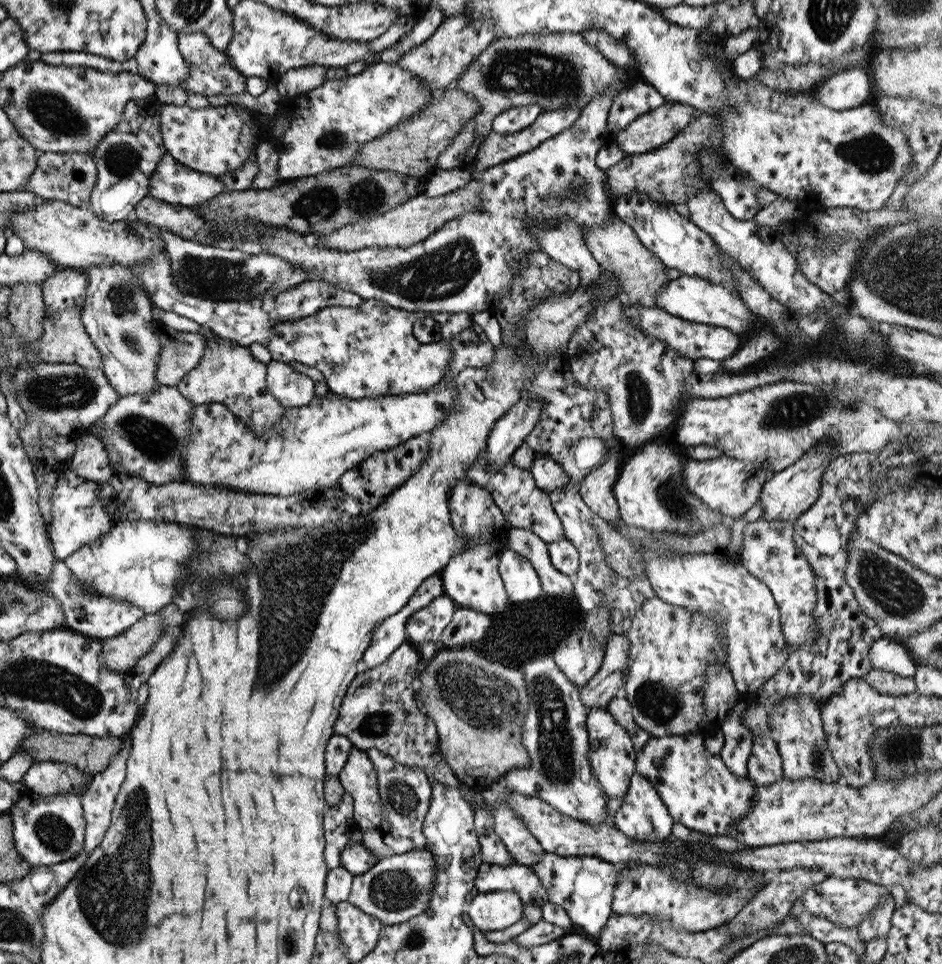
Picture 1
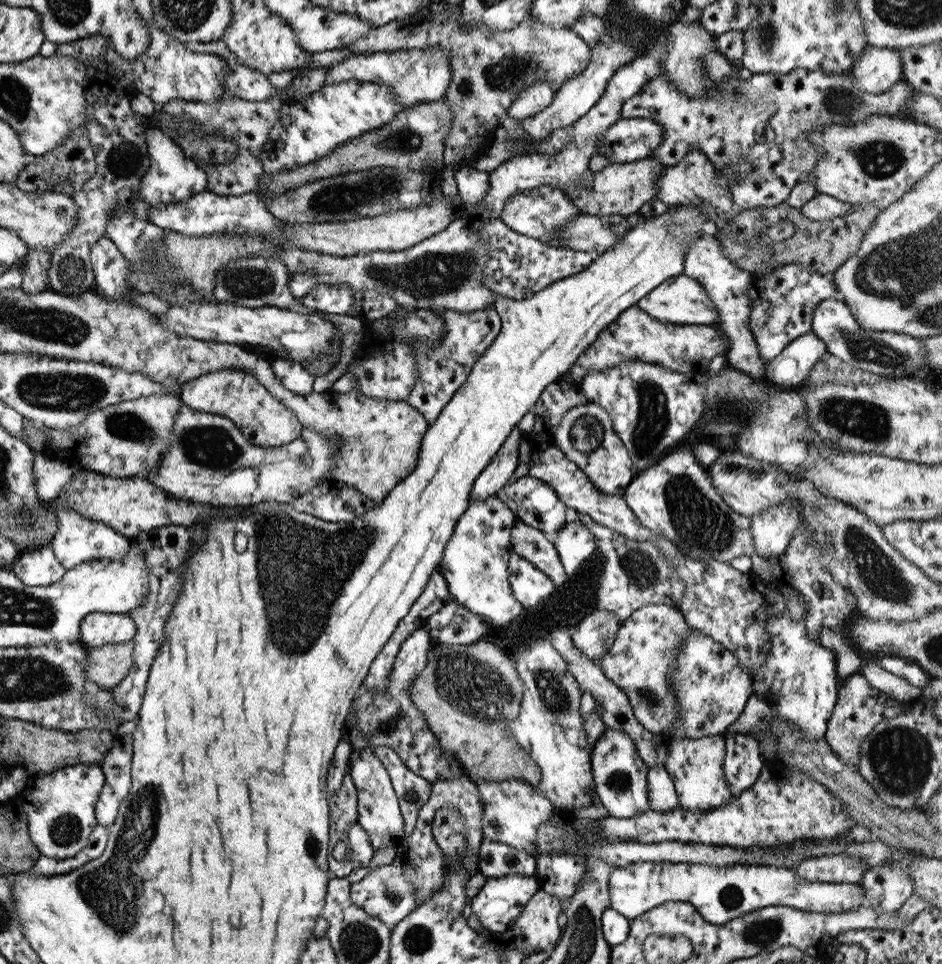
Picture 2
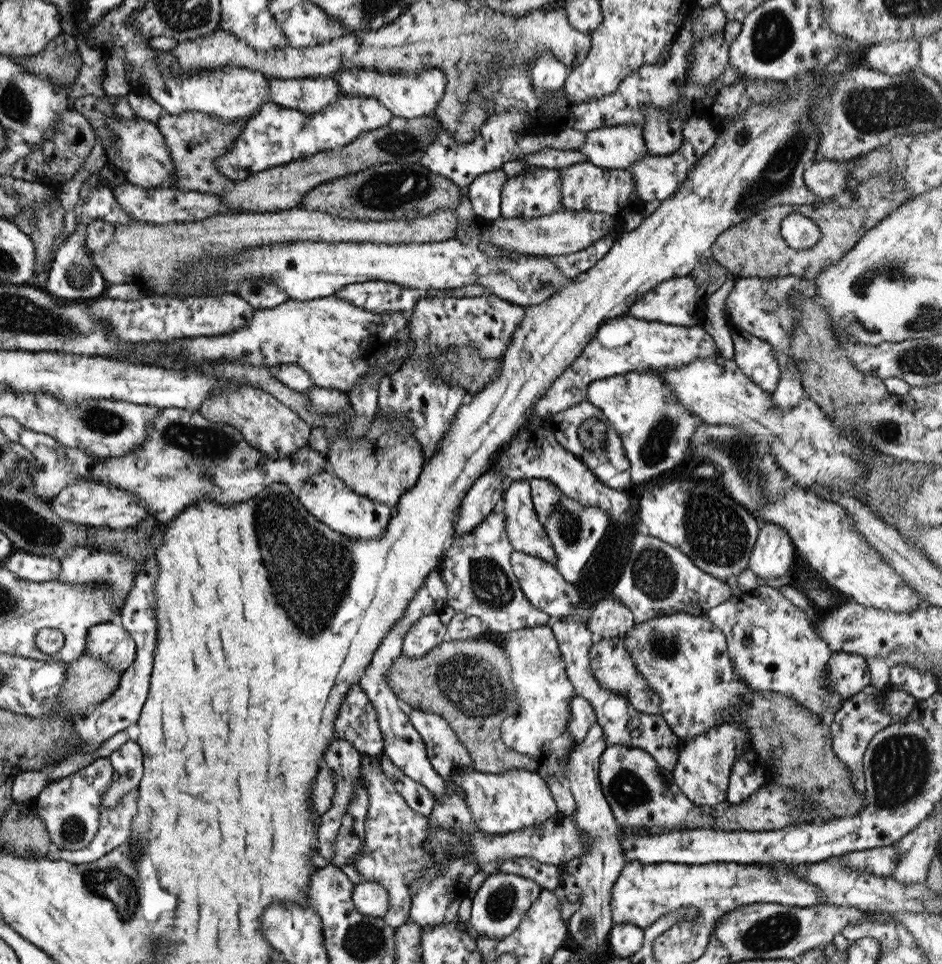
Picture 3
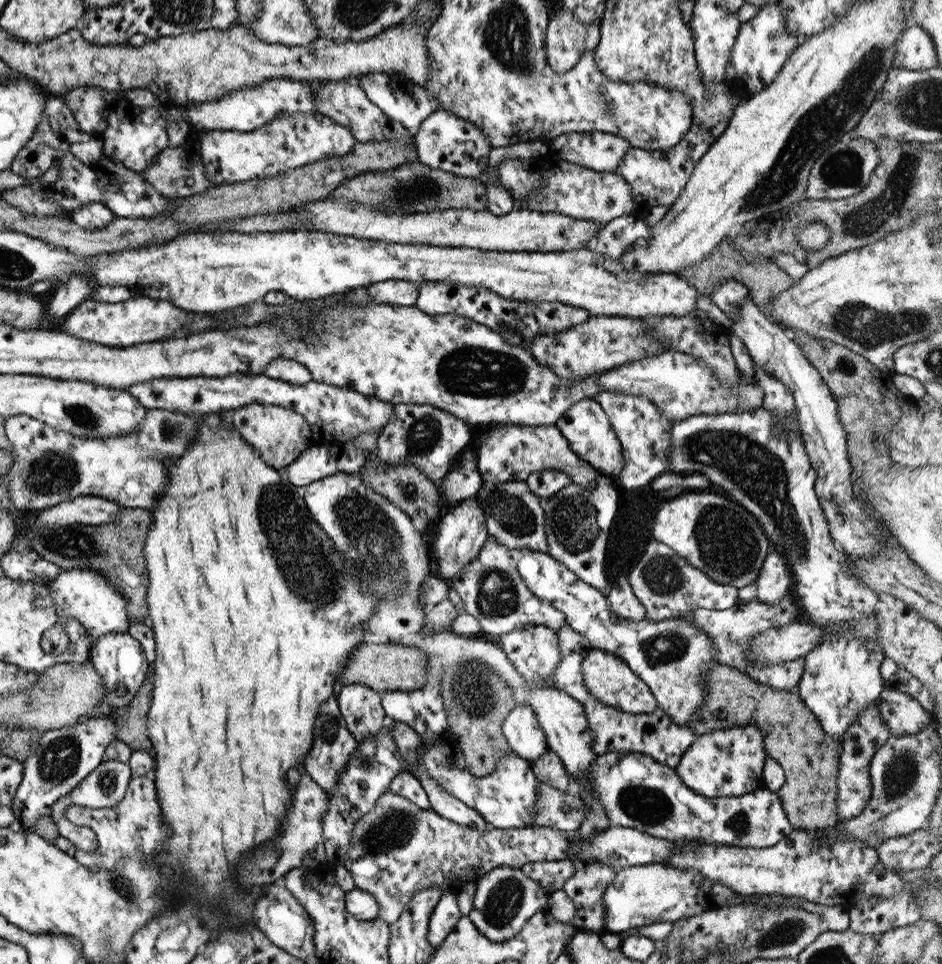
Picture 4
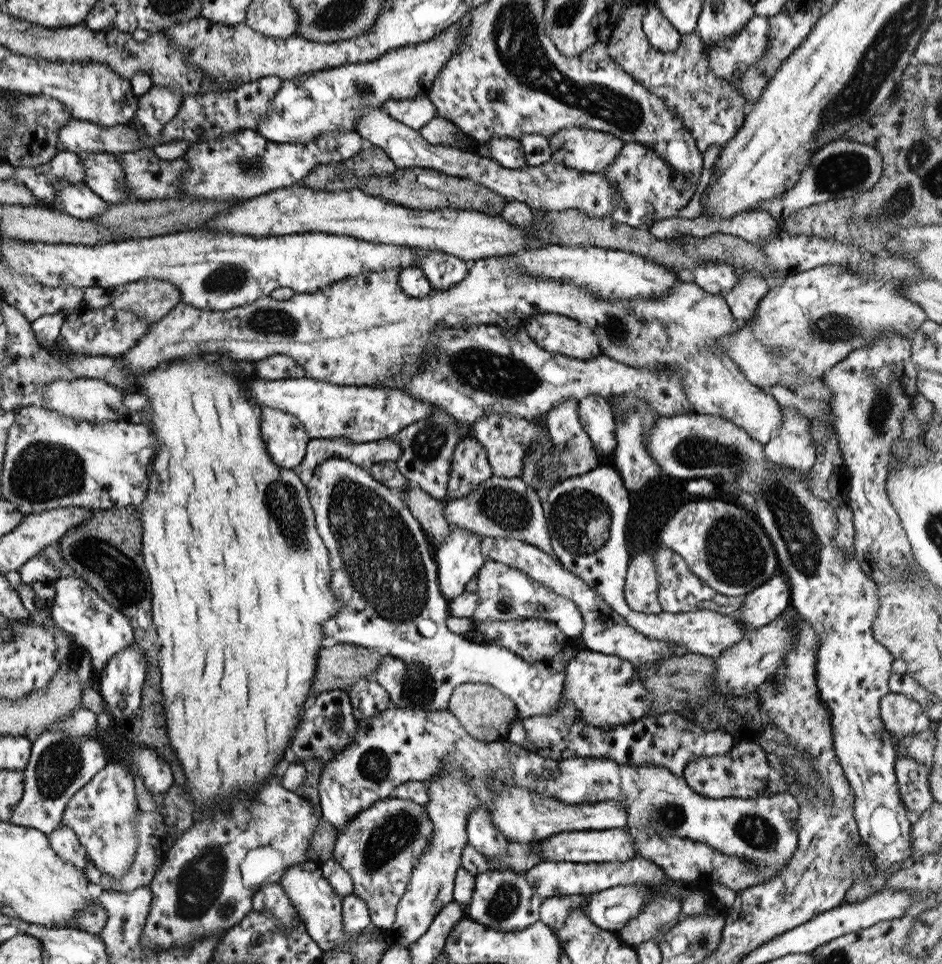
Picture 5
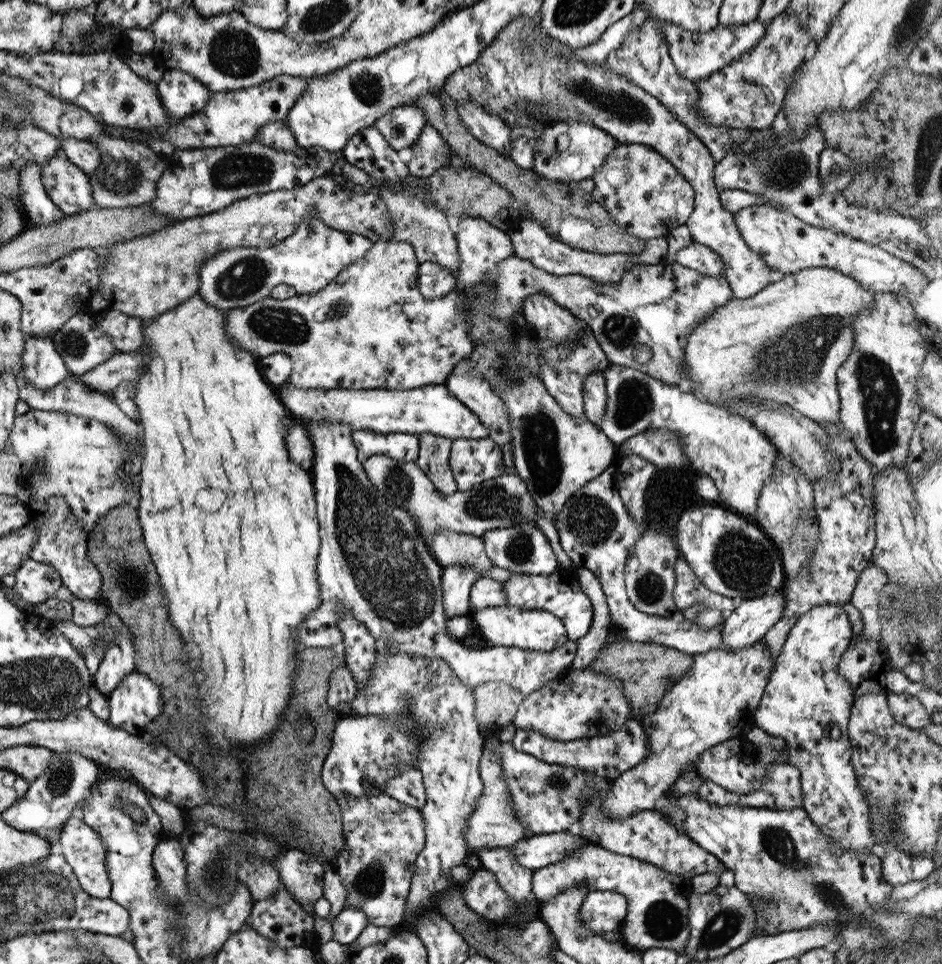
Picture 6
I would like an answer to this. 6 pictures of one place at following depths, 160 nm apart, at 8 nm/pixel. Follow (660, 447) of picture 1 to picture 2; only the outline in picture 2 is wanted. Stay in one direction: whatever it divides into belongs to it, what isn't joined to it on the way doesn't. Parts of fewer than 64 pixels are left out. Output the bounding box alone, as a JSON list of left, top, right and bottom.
[621,444,754,563]

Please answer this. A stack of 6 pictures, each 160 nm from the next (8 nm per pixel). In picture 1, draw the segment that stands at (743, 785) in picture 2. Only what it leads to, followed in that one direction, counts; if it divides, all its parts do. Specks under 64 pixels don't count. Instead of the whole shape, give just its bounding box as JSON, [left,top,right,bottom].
[716,703,754,778]

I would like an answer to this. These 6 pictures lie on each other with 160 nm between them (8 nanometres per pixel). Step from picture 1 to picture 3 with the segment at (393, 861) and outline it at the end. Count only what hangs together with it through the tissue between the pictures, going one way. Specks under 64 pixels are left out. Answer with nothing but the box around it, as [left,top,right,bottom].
[351,882,388,918]

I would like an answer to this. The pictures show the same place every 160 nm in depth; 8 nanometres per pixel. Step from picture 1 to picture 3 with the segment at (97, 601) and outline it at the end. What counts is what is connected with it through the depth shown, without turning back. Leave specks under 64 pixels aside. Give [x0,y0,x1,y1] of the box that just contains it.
[2,550,135,673]

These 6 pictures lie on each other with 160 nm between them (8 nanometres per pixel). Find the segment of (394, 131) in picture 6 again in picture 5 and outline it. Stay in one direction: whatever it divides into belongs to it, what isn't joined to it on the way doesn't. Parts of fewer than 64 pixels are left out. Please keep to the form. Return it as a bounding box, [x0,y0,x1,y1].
[382,95,437,131]

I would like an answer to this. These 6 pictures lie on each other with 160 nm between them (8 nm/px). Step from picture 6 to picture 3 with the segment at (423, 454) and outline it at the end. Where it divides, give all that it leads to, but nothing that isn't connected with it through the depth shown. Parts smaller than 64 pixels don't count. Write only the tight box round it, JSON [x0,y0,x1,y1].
[377,293,523,461]

